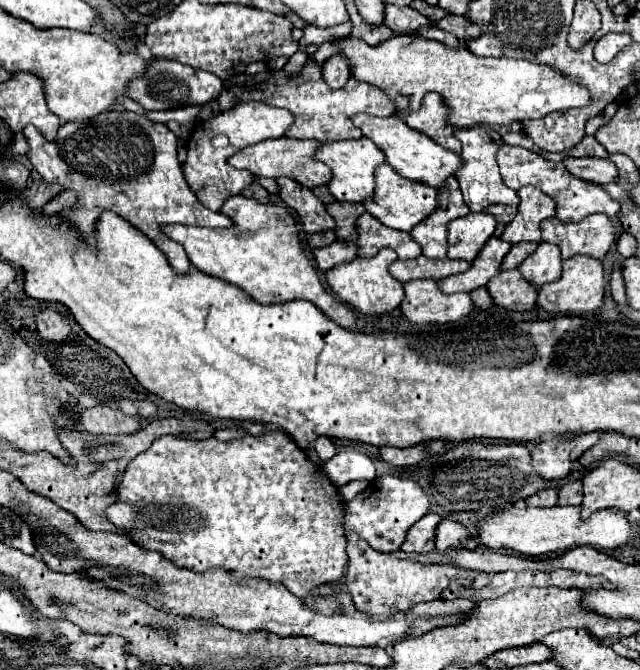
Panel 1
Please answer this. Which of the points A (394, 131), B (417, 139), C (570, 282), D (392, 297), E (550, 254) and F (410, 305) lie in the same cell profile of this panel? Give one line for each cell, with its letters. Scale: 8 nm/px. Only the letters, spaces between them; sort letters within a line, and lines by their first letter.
A B
C
D
E
F

